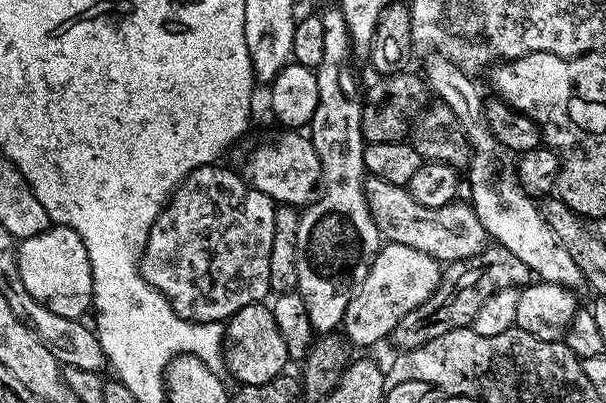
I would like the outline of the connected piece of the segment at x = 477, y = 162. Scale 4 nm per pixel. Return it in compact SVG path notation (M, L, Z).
M431 56L426 62L425 70L422 70L424 79L431 90L431 93L441 103L446 105L447 111L455 120L455 123L461 128L470 144L471 157L466 167L468 174L468 184L470 186L470 204L484 226L487 235L493 240L497 247L504 250L512 250L524 266L528 266L530 272L537 277L539 281L547 284L559 284L571 290L578 290L586 284L584 274L576 262L572 262L568 250L560 246L560 238L556 238L556 233L548 227L548 222L544 222L541 207L536 203L535 197L529 196L518 182L518 173L516 171L516 160L512 155L511 149L505 148L501 142L492 134L486 120L485 97L481 96L475 80L469 73L465 73L450 59L444 59L439 56Z

